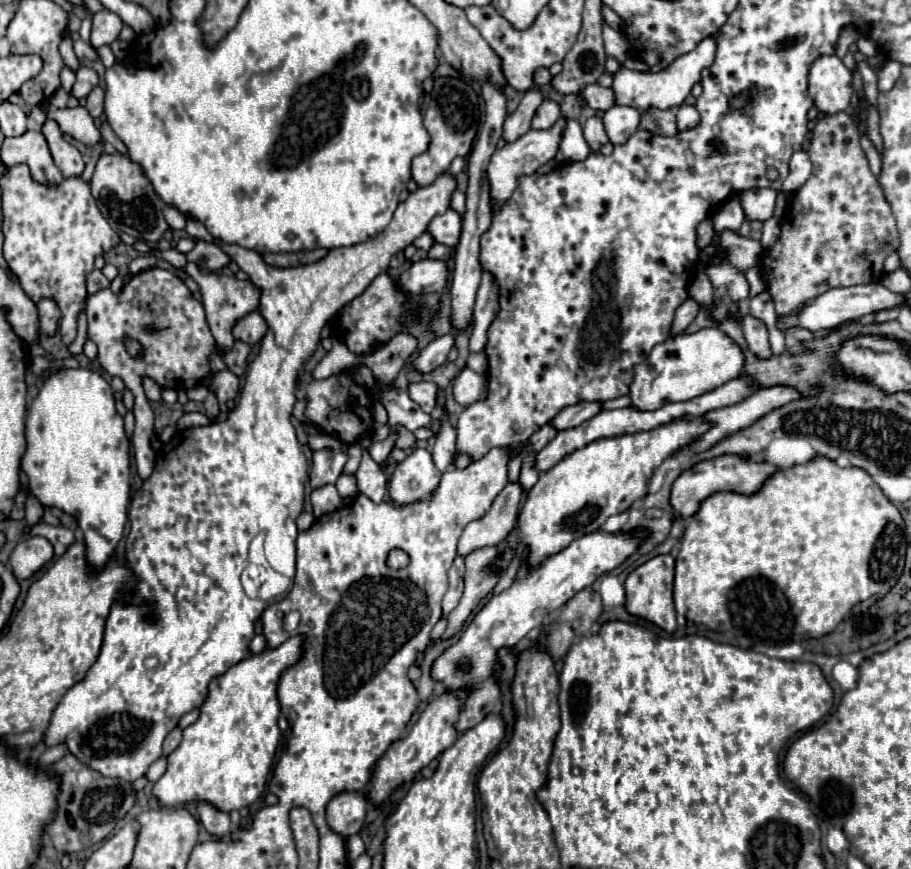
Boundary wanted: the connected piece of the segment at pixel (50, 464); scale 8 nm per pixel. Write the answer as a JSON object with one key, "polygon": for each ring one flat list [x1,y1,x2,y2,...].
{"polygon":[[61,370,49,376,27,412,27,450,21,458,21,470,29,478,33,496,43,506,61,508,75,516,85,532,87,562,93,568,101,568,115,552,123,538,123,526,127,522,127,504,131,494,129,484,129,450,131,442,123,430,123,418,115,408,111,386,93,370]]}

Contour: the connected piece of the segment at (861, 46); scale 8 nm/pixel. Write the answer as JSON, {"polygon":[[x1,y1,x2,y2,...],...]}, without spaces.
{"polygon":[[861,36,857,41,858,51,867,57,876,56,878,53,877,48,874,46,873,42,870,41,869,36]]}

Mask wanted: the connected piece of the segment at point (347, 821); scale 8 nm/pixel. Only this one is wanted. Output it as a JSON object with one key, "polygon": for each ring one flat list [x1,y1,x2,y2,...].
{"polygon":[[343,792,335,796,327,808,325,818,329,828,339,834,341,838,349,838,351,834,357,834,363,826,367,812,367,798,359,792]]}

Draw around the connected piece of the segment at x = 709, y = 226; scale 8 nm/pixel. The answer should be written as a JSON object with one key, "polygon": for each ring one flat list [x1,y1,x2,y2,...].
{"polygon":[[707,218,699,224,697,228,697,246,699,248,707,248,711,242,713,242,713,236,715,236,715,228,713,228,713,220]]}

